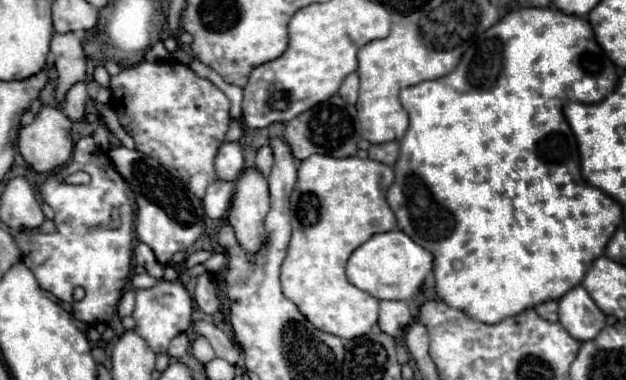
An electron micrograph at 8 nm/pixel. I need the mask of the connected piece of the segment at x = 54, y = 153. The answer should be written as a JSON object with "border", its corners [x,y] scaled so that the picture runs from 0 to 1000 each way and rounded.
{"border":[[[69,282],[62,303],[56,303],[53,324],[30,345],[27,371],[30,403],[37,408],[40,429],[59,455],[81,455],[94,445],[101,429],[110,424],[117,408],[117,361],[113,361],[113,318],[97,297],[91,282]]]}

